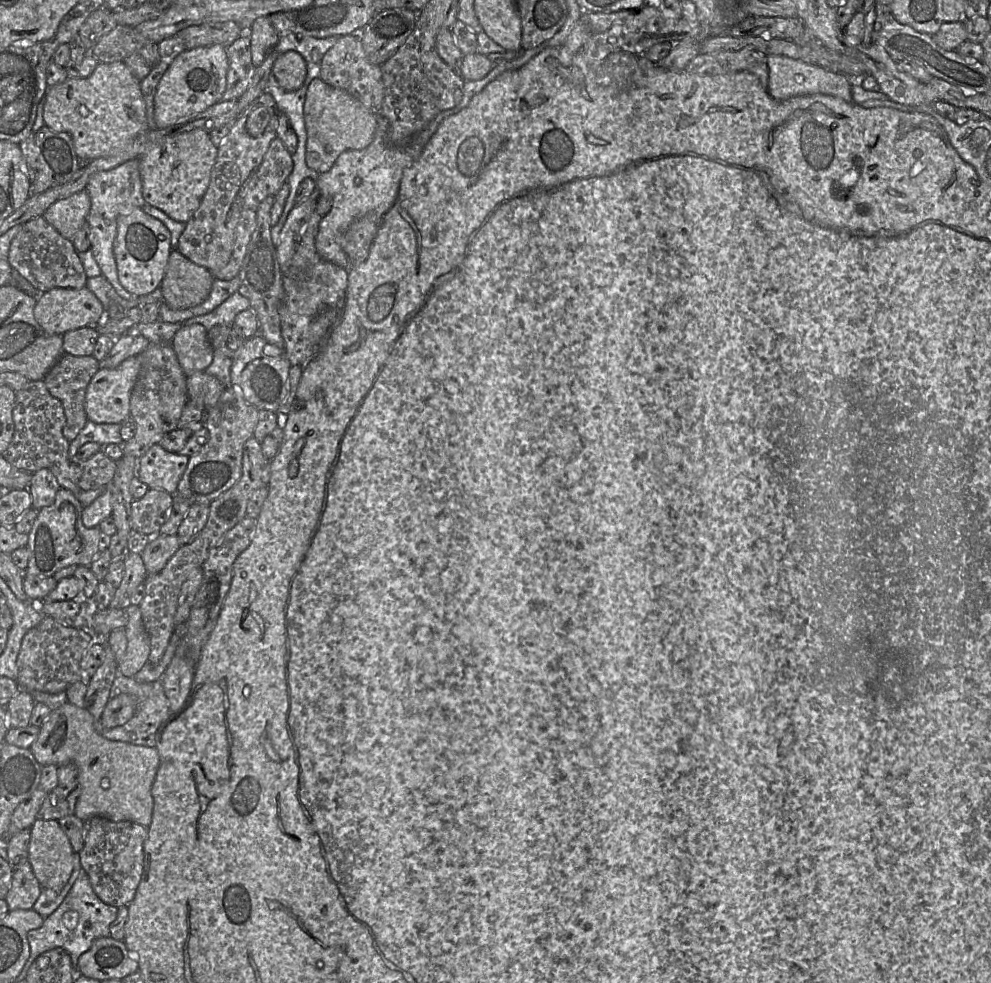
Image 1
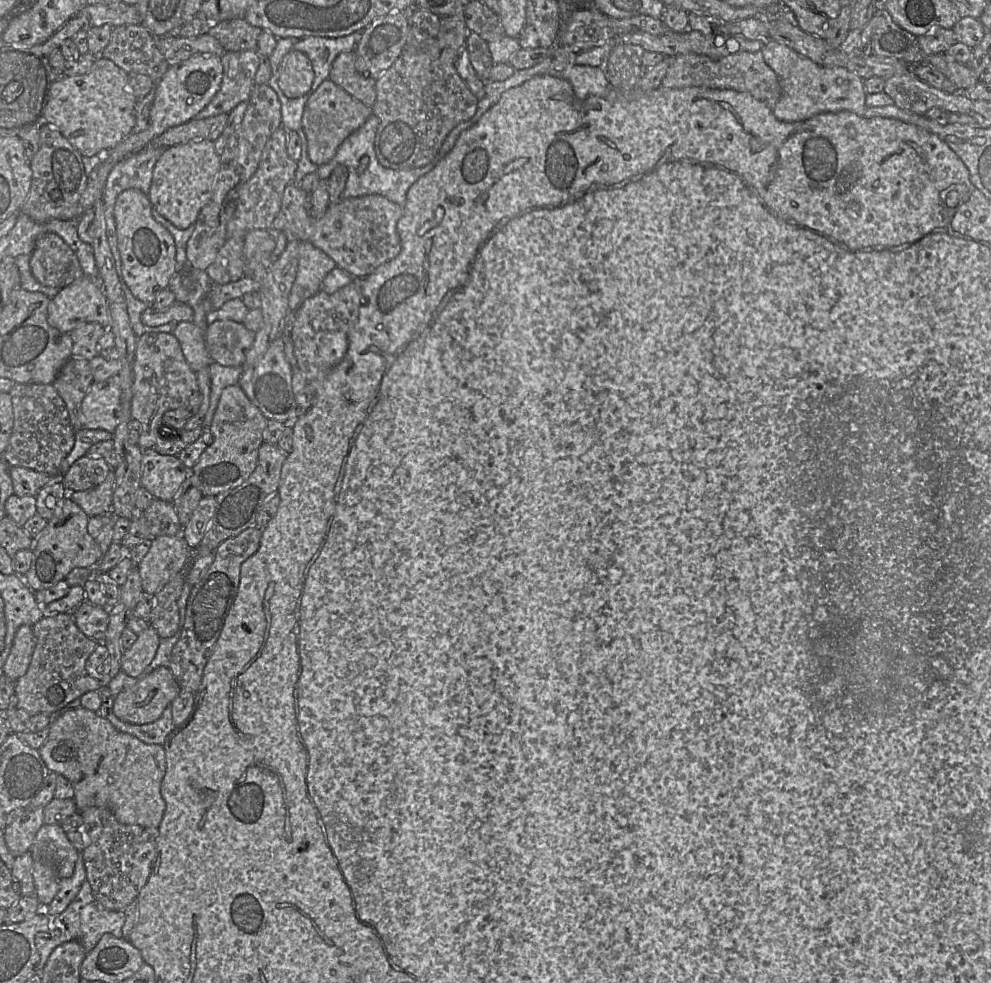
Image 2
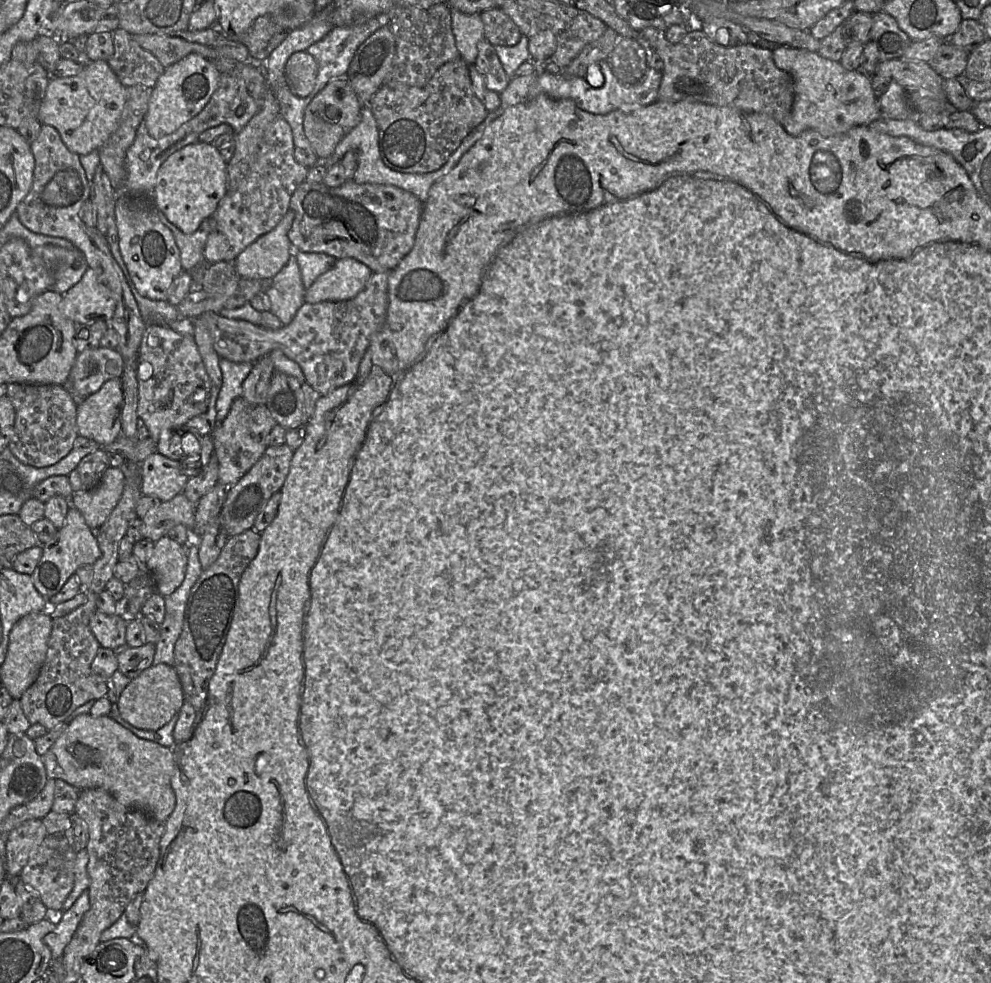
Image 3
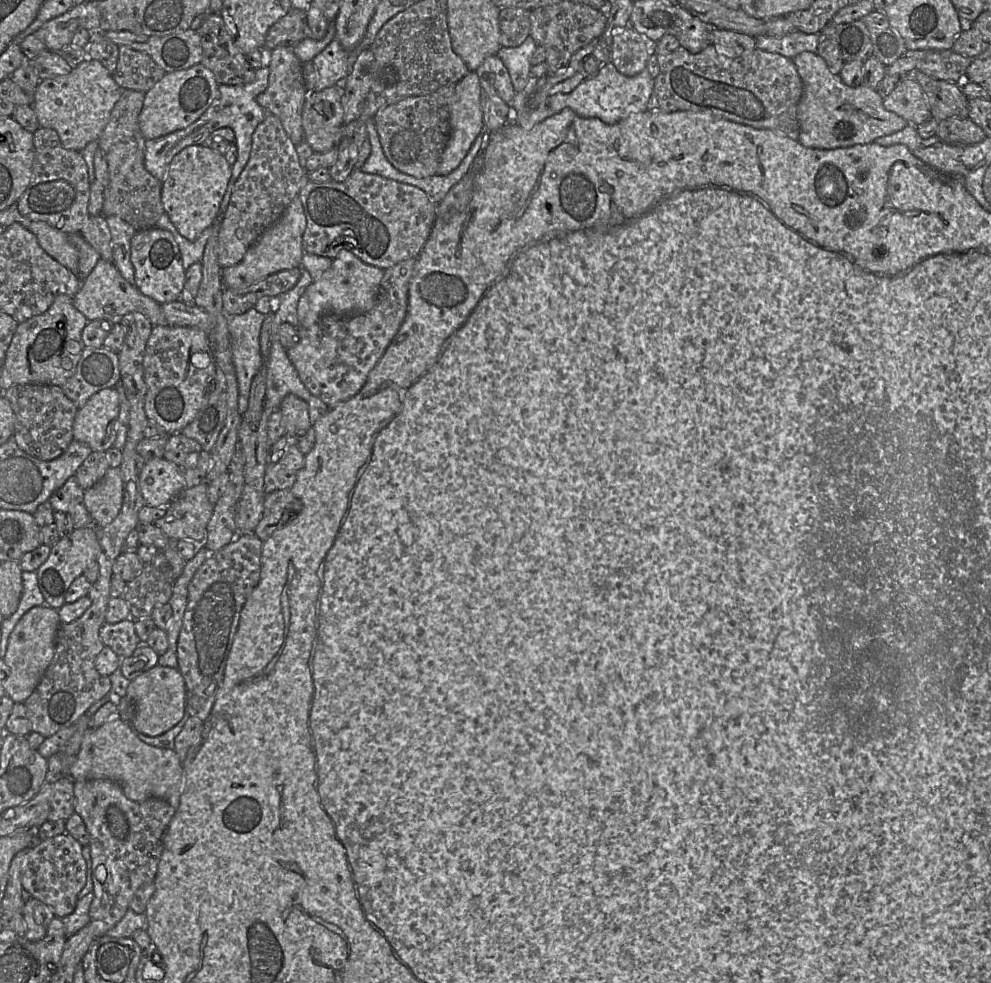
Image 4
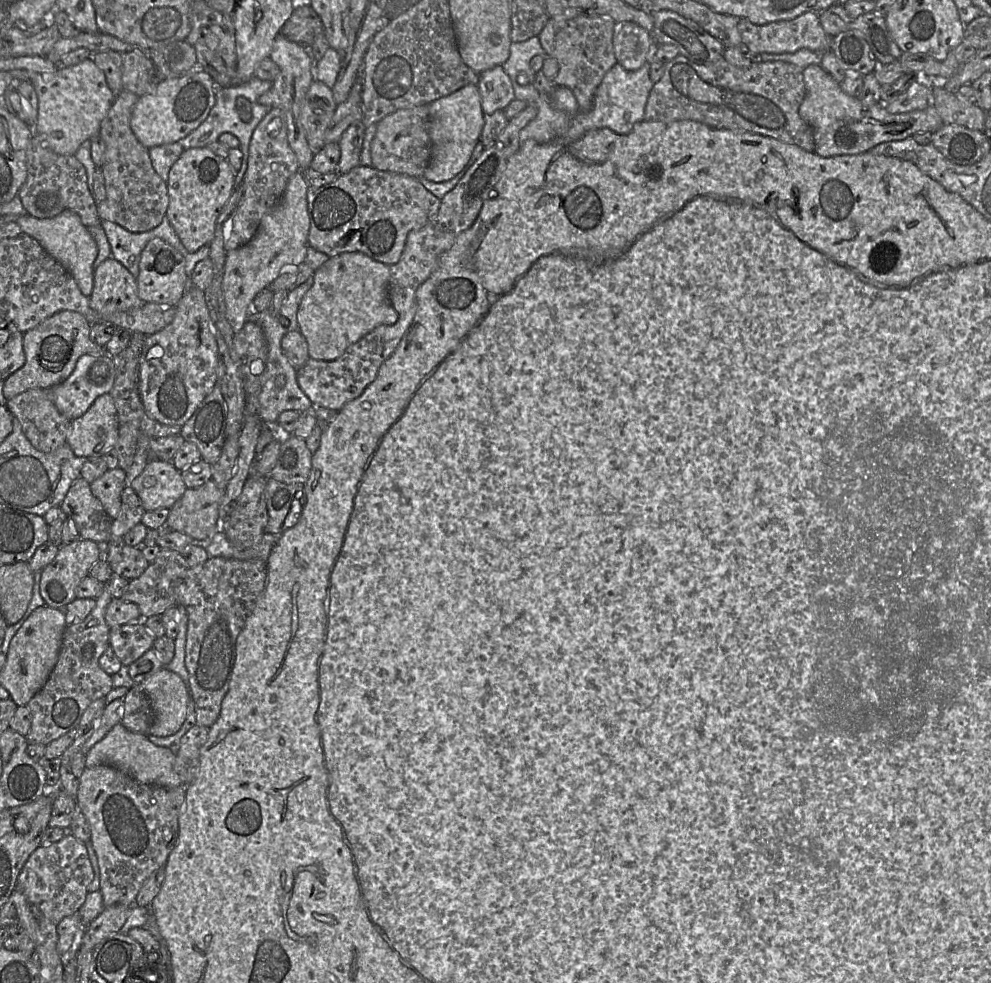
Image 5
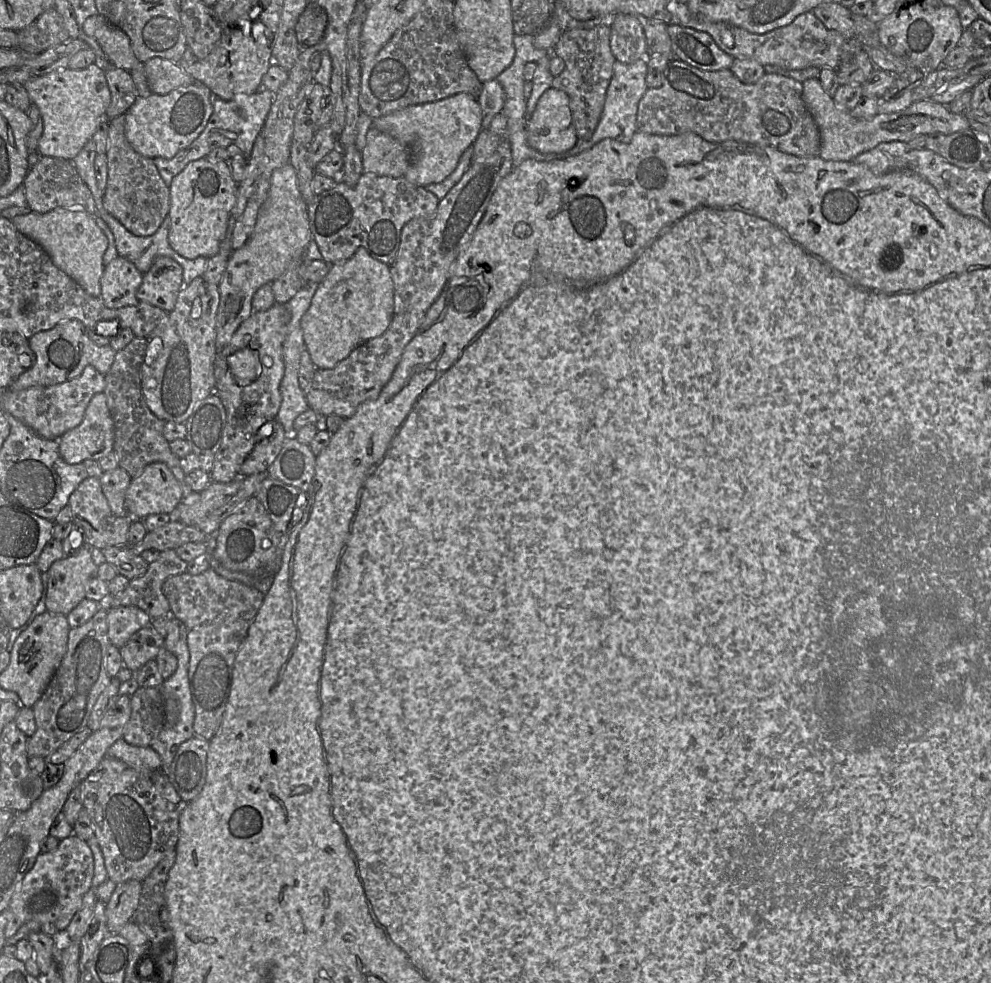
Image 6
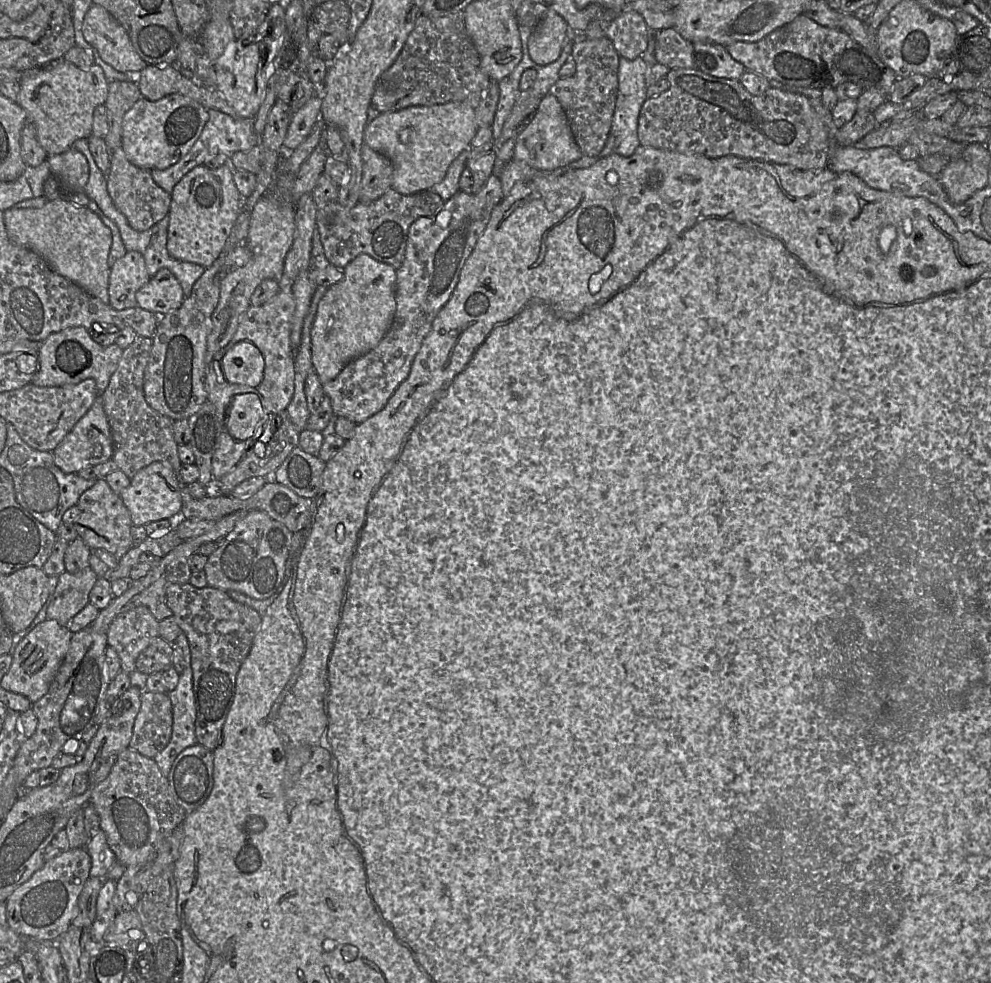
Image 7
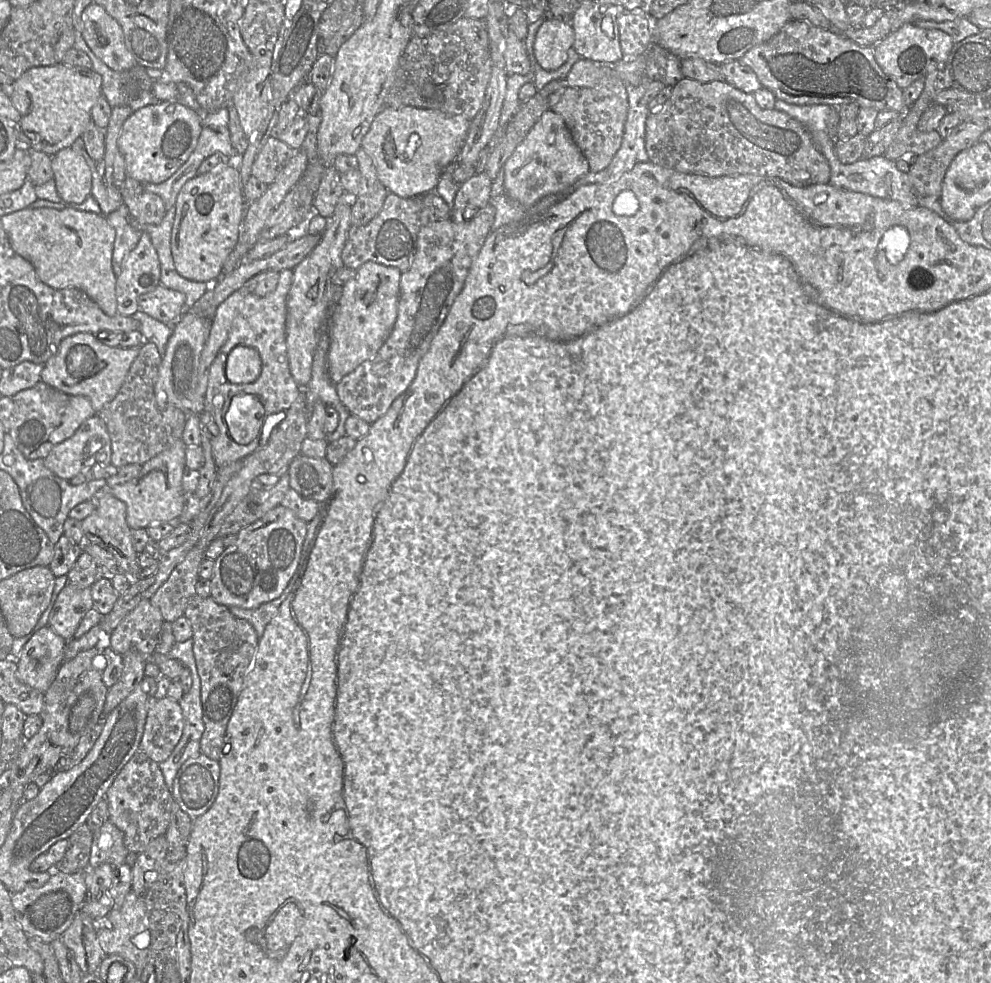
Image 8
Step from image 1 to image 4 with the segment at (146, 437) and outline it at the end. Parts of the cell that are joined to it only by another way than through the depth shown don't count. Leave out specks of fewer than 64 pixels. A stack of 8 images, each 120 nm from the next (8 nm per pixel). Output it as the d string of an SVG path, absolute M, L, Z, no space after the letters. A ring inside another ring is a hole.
M153 326L144 352L143 373L146 384L144 411L147 419L155 422L166 435L181 432L203 409L215 389L216 362L209 336L198 328Z

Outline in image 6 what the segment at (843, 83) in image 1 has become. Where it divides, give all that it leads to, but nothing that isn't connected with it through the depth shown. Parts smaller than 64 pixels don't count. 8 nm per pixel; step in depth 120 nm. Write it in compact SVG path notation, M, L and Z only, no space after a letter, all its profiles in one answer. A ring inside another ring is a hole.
M809 78L803 83L803 101L813 116L820 132L820 157L831 161L852 161L863 152L875 148L880 143L901 141L909 143L919 135L953 134L970 128L964 115L954 114L948 106L933 100L914 102L905 110L896 113L878 113L871 119L859 119L840 109L833 97L825 92L817 78Z

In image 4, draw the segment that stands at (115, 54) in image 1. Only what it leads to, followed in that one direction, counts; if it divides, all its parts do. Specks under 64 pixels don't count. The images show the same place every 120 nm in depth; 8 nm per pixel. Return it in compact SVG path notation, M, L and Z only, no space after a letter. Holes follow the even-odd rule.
M119 46L119 57L113 78L122 89L146 93L165 74L166 71L148 54L129 46Z

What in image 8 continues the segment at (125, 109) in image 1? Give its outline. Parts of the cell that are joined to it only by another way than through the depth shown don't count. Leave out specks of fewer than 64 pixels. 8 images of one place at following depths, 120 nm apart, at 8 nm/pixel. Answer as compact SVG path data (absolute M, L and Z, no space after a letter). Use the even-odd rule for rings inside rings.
M62 62L28 69L15 80L10 96L13 106L21 115L17 126L19 145L49 156L71 147L92 122L91 110L101 95L102 76L92 68L67 66Z

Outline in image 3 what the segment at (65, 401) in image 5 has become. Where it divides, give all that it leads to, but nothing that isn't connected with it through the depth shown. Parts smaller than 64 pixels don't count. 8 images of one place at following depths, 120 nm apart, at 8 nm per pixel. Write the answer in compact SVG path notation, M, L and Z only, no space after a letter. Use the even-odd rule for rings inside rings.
M99 347L78 353L68 377L73 389L83 398L97 392L102 385L111 379L119 379L123 372L123 358L117 350Z

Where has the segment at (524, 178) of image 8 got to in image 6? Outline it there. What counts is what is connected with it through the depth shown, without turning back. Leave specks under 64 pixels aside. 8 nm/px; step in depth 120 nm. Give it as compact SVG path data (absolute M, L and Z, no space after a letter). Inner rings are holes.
M554 87L540 97L526 125L527 142L542 154L571 150L579 138L573 121L568 94Z

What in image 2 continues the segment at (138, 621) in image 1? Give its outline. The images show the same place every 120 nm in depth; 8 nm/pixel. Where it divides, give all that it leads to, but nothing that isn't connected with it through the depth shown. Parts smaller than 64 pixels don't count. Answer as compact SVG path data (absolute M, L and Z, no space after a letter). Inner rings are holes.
M148 627L137 635L137 640L121 658L121 670L128 676L141 678L145 674L159 646L160 637L155 629Z

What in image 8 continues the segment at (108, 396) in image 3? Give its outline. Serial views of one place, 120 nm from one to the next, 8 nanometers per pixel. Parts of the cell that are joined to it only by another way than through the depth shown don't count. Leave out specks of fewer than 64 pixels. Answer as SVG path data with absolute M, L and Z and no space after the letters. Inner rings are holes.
M97 415L85 420L76 432L65 441L55 445L44 459L44 465L58 477L69 481L82 471L92 470L95 465L111 464L111 439L103 420Z

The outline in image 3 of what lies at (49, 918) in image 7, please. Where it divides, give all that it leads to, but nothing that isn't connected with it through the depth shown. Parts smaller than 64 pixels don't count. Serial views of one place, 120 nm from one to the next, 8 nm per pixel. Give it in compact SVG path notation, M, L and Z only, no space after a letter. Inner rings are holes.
M47 835L23 867L19 880L39 893L42 903L49 911L63 911L63 903L74 886L76 856L77 852L64 835Z

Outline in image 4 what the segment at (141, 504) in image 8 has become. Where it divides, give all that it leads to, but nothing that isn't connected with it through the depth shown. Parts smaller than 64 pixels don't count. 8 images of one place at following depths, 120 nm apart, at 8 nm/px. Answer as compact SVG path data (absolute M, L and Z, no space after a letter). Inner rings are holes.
M157 458L145 462L140 485L146 505L168 507L186 488L186 481L178 465L165 458Z

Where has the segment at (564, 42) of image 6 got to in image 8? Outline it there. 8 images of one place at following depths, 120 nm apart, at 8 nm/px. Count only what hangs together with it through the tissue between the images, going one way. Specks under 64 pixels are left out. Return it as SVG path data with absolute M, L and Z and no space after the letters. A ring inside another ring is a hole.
M602 65L602 77L597 85L589 88L568 86L560 100L551 109L564 119L574 142L588 160L590 171L599 172L609 166L621 146L628 108L628 95L625 84L611 65Z

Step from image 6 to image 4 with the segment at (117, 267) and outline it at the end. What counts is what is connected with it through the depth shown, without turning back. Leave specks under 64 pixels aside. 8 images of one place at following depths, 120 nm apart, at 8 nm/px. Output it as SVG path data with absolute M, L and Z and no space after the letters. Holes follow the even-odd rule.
M103 259L98 261L92 272L82 282L80 289L72 298L72 303L88 321L118 321L129 313L137 312L145 315L153 326L168 326L162 313L162 305L143 295L135 285L123 278L113 262Z

